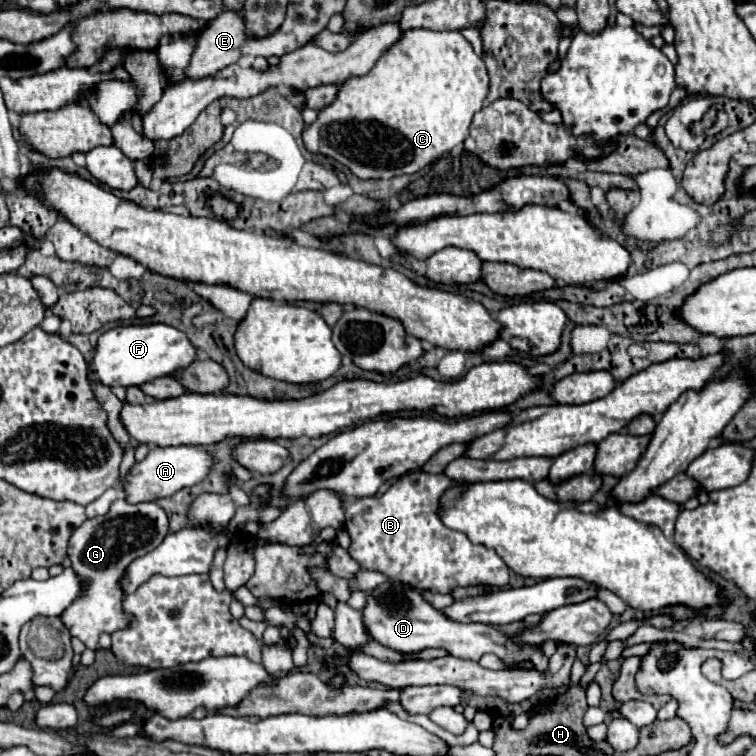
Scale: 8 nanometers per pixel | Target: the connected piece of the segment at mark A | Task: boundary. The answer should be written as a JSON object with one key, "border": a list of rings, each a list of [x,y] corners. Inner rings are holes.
{"border":[[[166,446],[166,448],[154,448],[150,454],[142,460],[136,462],[130,474],[124,478],[122,488],[126,490],[126,500],[132,504],[146,502],[146,500],[158,500],[172,496],[184,486],[194,486],[202,482],[212,468],[212,454],[206,448],[200,446]]]}

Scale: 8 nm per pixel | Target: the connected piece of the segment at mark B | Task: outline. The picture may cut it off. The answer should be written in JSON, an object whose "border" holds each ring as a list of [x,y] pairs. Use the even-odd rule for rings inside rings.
{"border":[[[412,472],[392,484],[380,498],[354,500],[344,508],[344,528],[352,538],[348,548],[350,556],[360,564],[360,568],[382,572],[392,580],[436,594],[448,594],[460,586],[506,586],[510,568],[496,550],[472,544],[464,532],[450,530],[442,524],[438,500],[454,486],[460,486],[460,482],[446,474]]]}

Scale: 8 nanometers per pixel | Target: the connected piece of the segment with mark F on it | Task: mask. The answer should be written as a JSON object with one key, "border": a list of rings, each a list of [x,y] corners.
{"border":[[[138,324],[138,326],[118,326],[108,330],[98,338],[98,344],[94,348],[94,358],[90,362],[90,380],[102,382],[106,386],[140,386],[146,382],[152,382],[160,376],[172,376],[176,372],[182,372],[192,362],[196,362],[196,346],[190,342],[190,338],[168,324]]]}

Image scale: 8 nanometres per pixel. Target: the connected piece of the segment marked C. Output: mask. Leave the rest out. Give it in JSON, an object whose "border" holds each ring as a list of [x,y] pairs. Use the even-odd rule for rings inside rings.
{"border":[[[406,30],[406,36],[390,46],[366,76],[348,80],[340,88],[334,104],[324,108],[318,120],[302,134],[304,146],[310,152],[320,152],[338,160],[364,180],[414,174],[468,138],[472,116],[484,106],[488,88],[490,78],[486,64],[460,32]]]}

